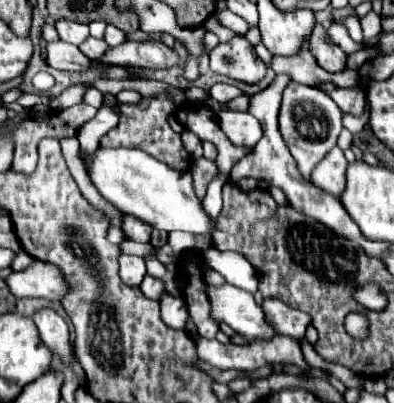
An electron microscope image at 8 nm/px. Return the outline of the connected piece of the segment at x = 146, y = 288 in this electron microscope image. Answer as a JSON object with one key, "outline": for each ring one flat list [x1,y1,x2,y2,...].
{"outline":[[146,276,144,282,140,284,140,290,142,290,142,294,144,294,146,298,150,298,150,300,158,300,158,298,162,296,162,292,164,292,164,284,162,284,158,278]]}

